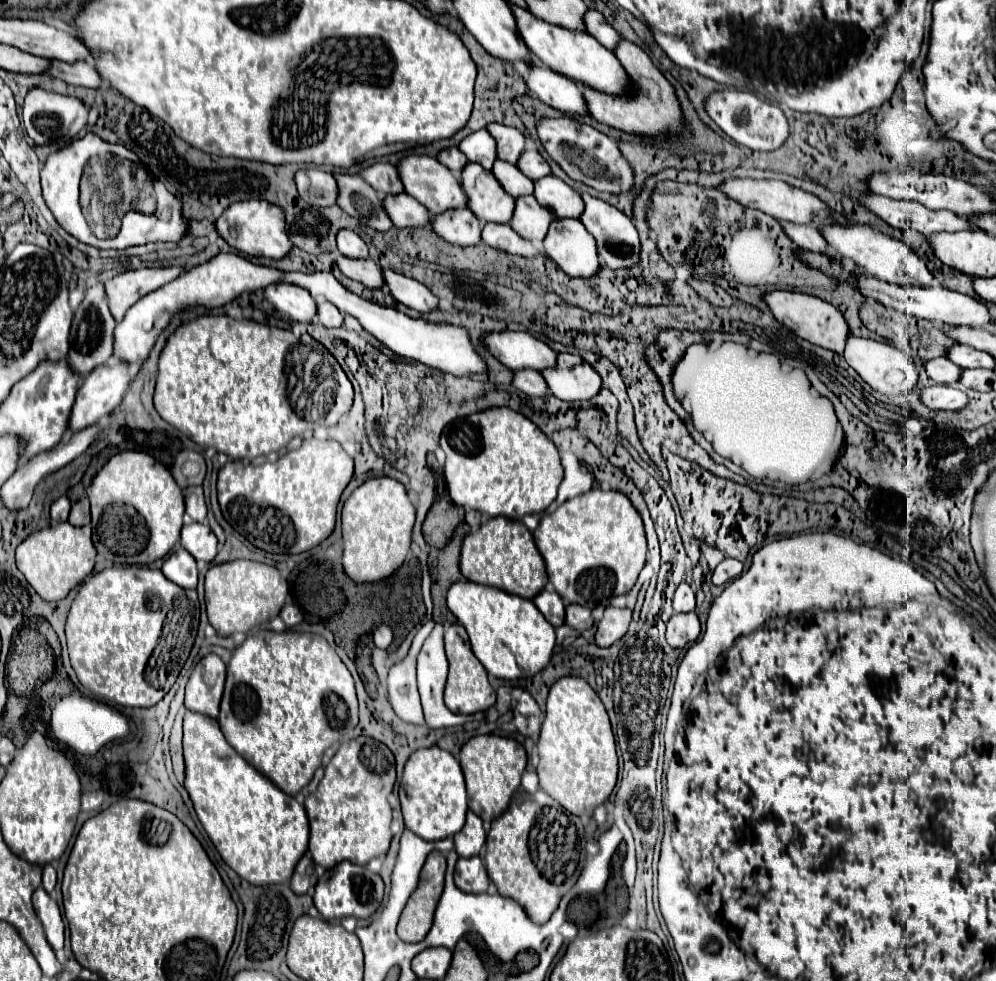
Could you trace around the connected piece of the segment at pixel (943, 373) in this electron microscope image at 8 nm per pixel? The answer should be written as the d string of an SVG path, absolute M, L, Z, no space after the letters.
M938 357L926 363L926 373L932 381L942 383L942 385L954 385L960 379L962 367L956 367L948 357Z

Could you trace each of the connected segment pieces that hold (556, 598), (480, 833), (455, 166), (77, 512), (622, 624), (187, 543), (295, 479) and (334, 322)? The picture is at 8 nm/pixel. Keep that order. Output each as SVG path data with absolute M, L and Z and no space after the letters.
M544 589L534 597L534 605L554 627L560 627L564 623L564 601L560 599L560 595L556 595L556 591Z
M468 811L466 825L462 827L462 831L454 835L454 849L460 857L474 857L480 853L484 843L486 843L486 831L482 827L482 821L476 813Z
M450 147L450 149L444 149L440 155L438 155L438 161L442 165L446 165L450 171L454 171L454 175L460 175L462 169L466 167L468 159L464 157L464 153L458 149L458 147Z
M87 497L72 503L68 521L72 525L88 525L91 522L90 502Z
M606 607L602 621L598 623L596 631L596 645L600 647L610 647L618 639L624 637L628 631L628 625L632 621L632 611L630 609L616 609L616 607Z
M190 523L182 527L182 547L194 555L196 561L210 563L216 557L216 535L204 523Z
M310 427L292 437L290 443L268 455L260 455L254 459L237 459L228 461L218 475L218 501L222 507L224 519L244 535L252 545L264 549L268 553L304 553L312 547L320 545L336 527L336 507L342 497L342 491L350 483L354 475L354 459L342 449L336 441L318 441L311 439Z
M318 303L316 315L324 327L340 327L342 325L342 313L332 303Z

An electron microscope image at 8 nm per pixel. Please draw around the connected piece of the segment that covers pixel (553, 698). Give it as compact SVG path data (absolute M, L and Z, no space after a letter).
M580 677L558 679L548 693L546 719L538 739L540 787L572 815L592 815L602 805L618 777L618 757L608 713L596 691Z

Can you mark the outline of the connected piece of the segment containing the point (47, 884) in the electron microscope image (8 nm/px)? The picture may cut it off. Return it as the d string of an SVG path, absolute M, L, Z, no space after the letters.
M44 865L44 875L42 875L42 885L48 893L52 893L52 889L56 887L56 871L52 865Z

